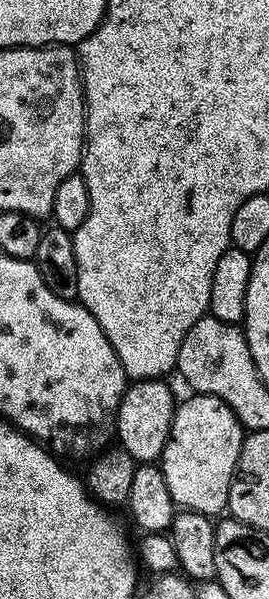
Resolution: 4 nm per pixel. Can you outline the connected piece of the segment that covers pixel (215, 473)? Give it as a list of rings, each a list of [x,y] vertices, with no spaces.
[[[193,393],[188,397],[192,398],[186,399],[185,402],[183,399],[177,405],[168,443],[164,445],[164,452],[158,465],[162,476],[166,476],[166,488],[170,488],[170,496],[175,500],[177,507],[209,516],[220,516],[228,508],[230,484],[236,477],[236,465],[246,431],[237,420],[236,413],[225,402],[218,400],[218,396]]]

